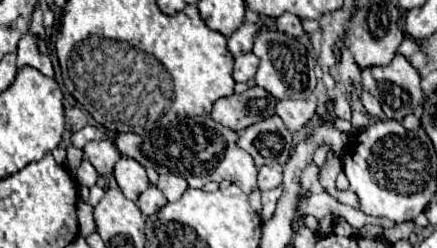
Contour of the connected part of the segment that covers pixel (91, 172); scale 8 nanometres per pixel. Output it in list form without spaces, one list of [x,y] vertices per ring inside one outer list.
[[[83,159],[81,167],[77,169],[77,183],[79,185],[85,185],[85,187],[93,187],[97,179],[99,179],[97,169],[89,163],[89,159]]]

